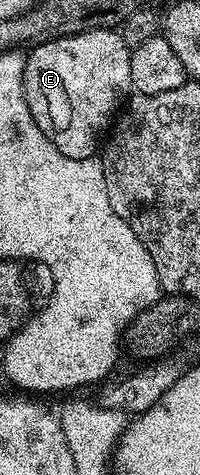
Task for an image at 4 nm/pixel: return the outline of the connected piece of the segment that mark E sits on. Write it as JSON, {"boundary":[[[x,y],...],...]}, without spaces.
{"boundary":[[[112,28],[31,47],[24,63],[24,95],[40,131],[62,151],[95,151],[96,134],[109,129],[122,99],[132,90],[131,59],[132,50],[124,43],[123,33]]]}

